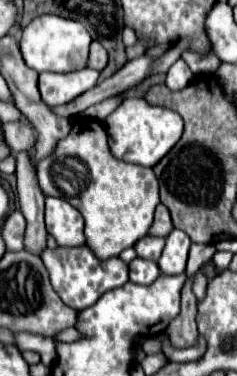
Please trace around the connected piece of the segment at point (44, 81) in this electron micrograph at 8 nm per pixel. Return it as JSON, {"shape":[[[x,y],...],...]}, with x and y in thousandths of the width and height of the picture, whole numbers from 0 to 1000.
{"shape":[[[388,181],[278,191],[278,197],[177,191],[160,202],[160,239],[169,239],[177,266],[203,282],[253,282],[253,277],[312,266],[346,245],[397,234],[414,218],[414,202],[422,202],[422,191],[405,191]]]}

